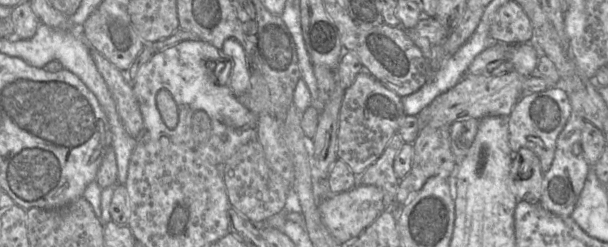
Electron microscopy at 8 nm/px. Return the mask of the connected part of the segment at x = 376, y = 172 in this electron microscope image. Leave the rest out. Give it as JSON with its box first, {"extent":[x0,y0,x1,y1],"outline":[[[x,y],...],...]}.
{"extent":[358,133,404,209],"outline":[[[395,133],[384,149],[382,155],[370,165],[361,176],[358,183],[362,185],[374,185],[383,192],[384,209],[395,209],[395,198],[399,188],[400,179],[393,168],[396,155],[404,144],[403,139]]]}

